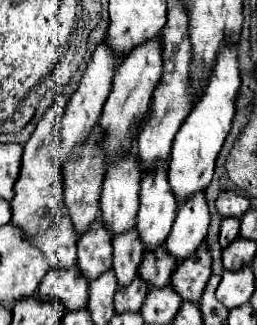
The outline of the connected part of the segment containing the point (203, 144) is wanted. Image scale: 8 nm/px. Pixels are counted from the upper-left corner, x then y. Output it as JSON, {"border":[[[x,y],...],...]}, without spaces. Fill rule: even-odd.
{"border":[[[229,45],[225,53],[221,53],[221,61],[217,61],[217,69],[213,69],[213,77],[209,79],[209,85],[203,93],[203,97],[193,105],[189,117],[181,125],[181,129],[175,135],[173,151],[169,159],[169,185],[175,193],[175,199],[179,203],[187,201],[195,193],[207,189],[213,177],[215,159],[217,153],[231,129],[231,119],[235,113],[235,95],[239,91],[239,63],[237,63],[237,49],[235,45]]]}

